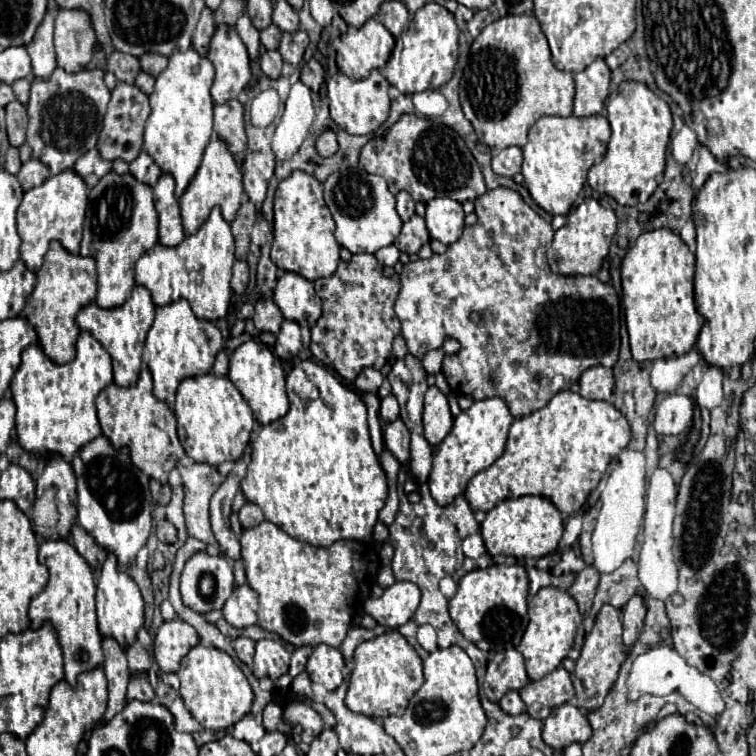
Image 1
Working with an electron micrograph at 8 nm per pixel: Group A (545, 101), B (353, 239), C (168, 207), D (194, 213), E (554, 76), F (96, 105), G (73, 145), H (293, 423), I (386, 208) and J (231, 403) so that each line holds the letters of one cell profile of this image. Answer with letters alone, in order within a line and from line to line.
A E
B I
C
D
F G
H
J

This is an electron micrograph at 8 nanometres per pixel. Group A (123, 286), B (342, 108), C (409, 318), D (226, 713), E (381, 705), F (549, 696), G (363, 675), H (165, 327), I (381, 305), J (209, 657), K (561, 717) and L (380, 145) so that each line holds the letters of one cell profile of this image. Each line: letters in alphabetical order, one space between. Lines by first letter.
A
B
C
D J
E G
F
H
I
K
L

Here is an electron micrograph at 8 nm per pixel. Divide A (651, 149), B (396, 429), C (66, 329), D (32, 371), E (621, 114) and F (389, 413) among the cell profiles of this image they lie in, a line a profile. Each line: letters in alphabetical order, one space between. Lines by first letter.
A E
B
C
D
F

